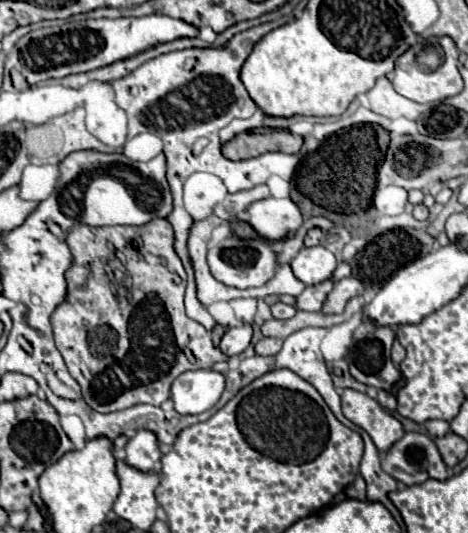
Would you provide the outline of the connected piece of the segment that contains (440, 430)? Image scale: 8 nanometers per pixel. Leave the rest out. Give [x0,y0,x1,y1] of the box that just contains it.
[425,421,450,437]

